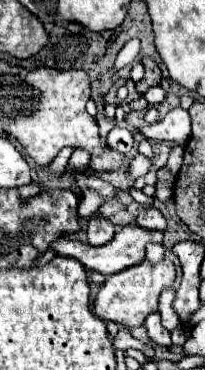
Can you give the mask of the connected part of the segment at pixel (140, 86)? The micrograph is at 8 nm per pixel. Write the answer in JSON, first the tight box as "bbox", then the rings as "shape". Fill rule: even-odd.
{"bbox":[135,59,161,95],"shape":[[[143,59],[141,63],[145,65],[145,77],[135,83],[135,89],[139,95],[143,95],[149,87],[155,87],[161,83],[161,69],[157,67],[157,63],[153,59]]]}

